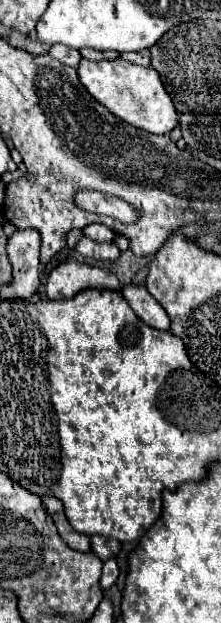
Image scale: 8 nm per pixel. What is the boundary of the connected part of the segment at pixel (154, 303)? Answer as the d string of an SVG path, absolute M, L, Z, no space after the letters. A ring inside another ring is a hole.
M127 285L127 287L123 287L121 293L129 301L129 305L137 313L137 317L143 319L143 323L147 323L153 329L169 329L167 311L143 285Z

